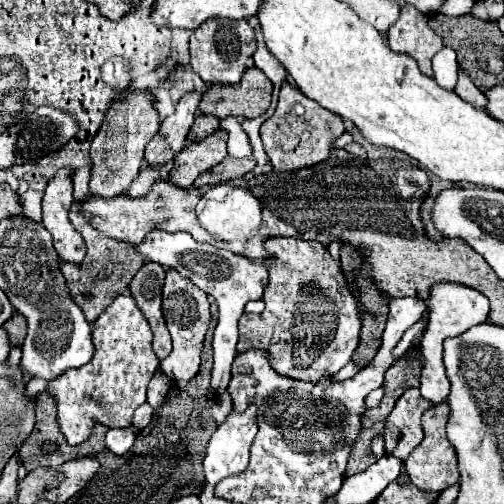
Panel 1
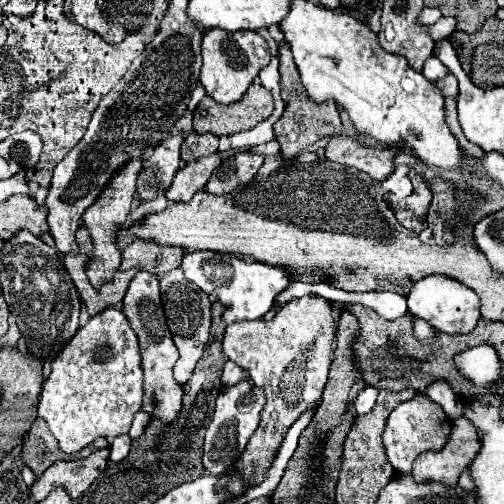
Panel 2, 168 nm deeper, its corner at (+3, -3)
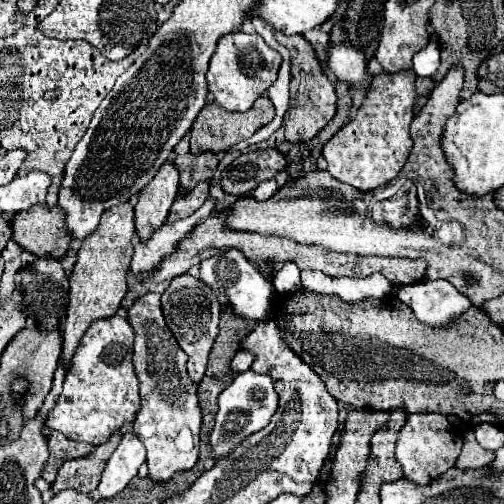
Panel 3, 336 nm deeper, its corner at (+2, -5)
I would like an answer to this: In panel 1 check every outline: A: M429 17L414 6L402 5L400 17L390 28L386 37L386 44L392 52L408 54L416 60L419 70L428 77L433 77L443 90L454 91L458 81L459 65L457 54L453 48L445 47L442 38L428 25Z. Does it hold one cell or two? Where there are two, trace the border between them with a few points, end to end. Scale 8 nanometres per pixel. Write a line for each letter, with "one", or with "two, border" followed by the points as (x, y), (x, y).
A: two, border (445, 47), (430, 61), (433, 76)

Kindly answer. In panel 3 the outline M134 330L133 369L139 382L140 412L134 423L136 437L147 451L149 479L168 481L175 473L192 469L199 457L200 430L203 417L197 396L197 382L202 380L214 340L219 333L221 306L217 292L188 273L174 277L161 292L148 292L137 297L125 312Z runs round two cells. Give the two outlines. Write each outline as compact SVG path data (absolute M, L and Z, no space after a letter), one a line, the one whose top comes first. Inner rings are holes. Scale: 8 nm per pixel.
M188 273L174 277L161 291L161 308L166 325L187 355L187 372L192 382L200 382L206 371L214 340L219 333L221 306L217 292Z
M161 292L143 293L125 315L135 334L133 369L138 378L141 400L133 433L147 451L149 479L168 481L175 473L192 469L199 457L203 417L198 404L197 384L188 376L186 353L166 325Z

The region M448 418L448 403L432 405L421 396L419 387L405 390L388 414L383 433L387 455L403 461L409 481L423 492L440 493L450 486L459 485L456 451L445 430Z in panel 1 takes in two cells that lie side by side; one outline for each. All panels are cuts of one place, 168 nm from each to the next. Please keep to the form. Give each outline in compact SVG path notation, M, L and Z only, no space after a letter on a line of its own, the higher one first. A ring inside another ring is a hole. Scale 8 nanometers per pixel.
M419 387L405 390L396 400L385 423L383 436L387 455L405 461L410 452L424 439L422 413L432 403L421 396Z
M445 401L433 404L422 413L421 425L423 428L424 439L410 452L408 458L403 461L405 470L408 473L409 481L414 487L423 492L440 493L450 486L459 485L460 474L458 473L458 460L456 451L446 434L446 424L449 418L449 406Z

